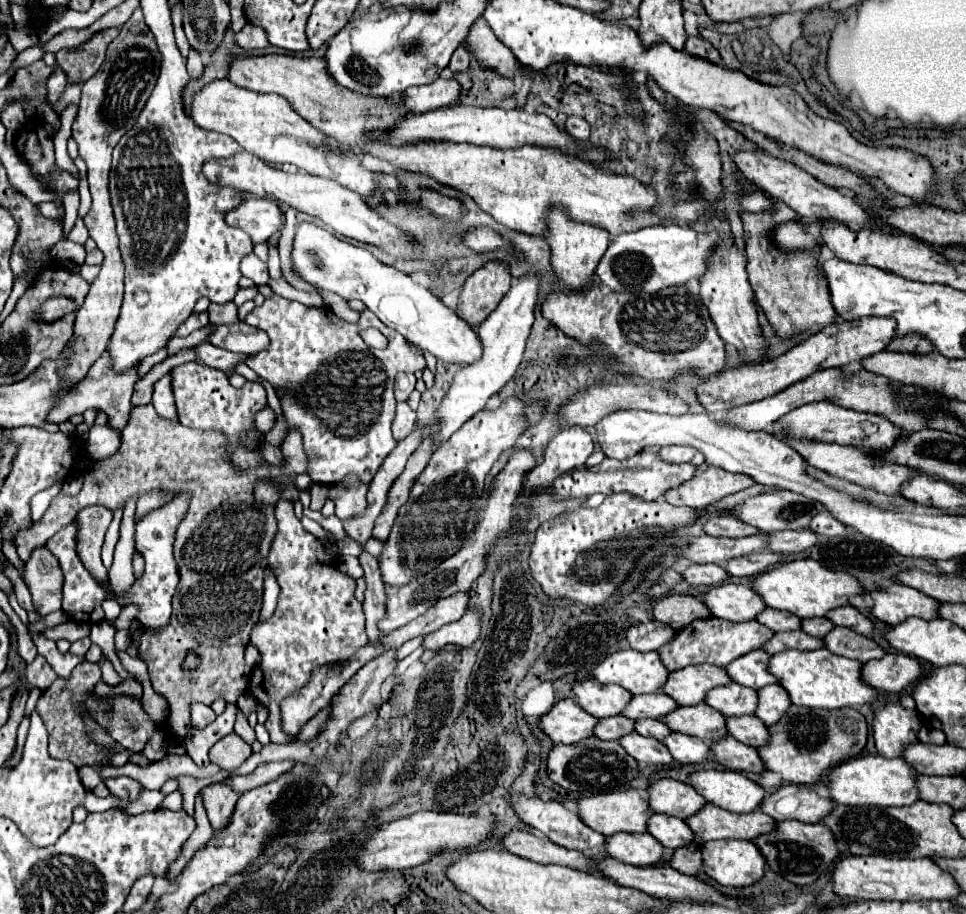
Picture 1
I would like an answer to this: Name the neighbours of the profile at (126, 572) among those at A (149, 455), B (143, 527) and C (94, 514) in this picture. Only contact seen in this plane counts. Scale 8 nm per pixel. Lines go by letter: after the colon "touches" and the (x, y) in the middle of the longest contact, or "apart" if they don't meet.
A: touches (128, 499)
B: touches (134, 537)
C: touches (108, 580)

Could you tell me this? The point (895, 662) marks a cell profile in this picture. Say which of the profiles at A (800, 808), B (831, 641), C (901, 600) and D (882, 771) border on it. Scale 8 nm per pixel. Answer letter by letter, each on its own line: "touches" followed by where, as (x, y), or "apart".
A: apart
B: touches (874, 659)
C: apart
D: apart

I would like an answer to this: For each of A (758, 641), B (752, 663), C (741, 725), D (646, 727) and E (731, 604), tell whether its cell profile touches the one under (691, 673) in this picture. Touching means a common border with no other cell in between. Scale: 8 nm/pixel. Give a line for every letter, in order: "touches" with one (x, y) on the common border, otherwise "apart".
A: touches (699, 664)
B: touches (728, 675)
C: apart
D: apart
E: apart

